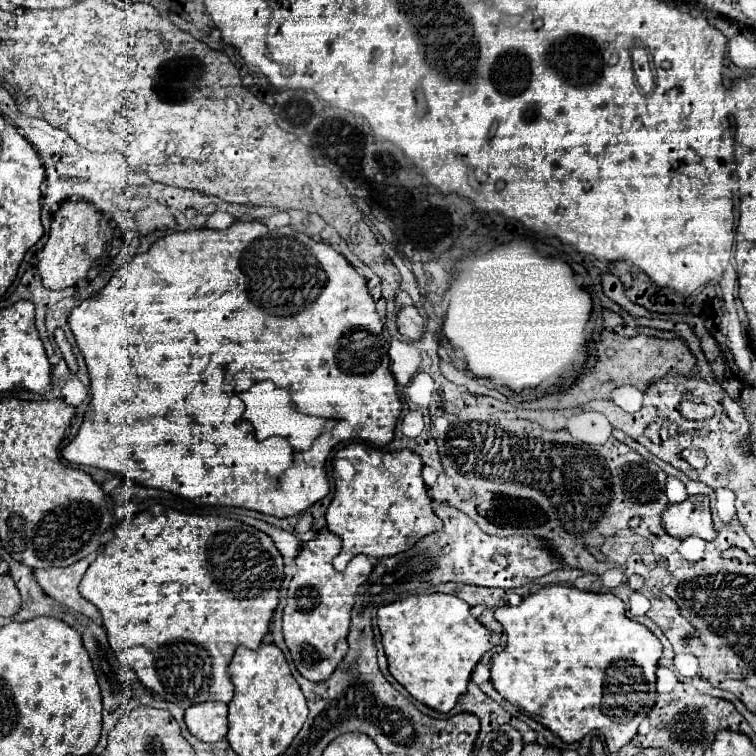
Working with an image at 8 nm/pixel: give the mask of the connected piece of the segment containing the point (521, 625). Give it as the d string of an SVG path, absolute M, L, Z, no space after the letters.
M553 584L525 596L519 606L497 608L495 618L507 632L507 646L491 658L491 682L505 700L533 714L535 722L549 728L565 744L579 742L591 730L603 732L609 752L619 752L633 740L647 708L655 704L655 670L663 648L651 630L625 616L625 604L617 596Z

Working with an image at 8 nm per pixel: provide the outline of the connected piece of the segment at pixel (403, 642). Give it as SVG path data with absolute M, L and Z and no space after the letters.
M435 592L435 594L407 596L393 604L381 606L377 612L377 624L379 624L385 654L387 654L389 672L417 702L437 712L449 712L455 706L457 698L467 690L467 682L471 678L475 664L497 642L497 634L485 628L469 610L471 610L469 604L463 602L461 598Z

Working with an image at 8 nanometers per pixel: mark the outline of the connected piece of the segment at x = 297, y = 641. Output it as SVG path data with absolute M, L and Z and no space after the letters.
M319 532L299 550L297 574L287 588L287 606L283 610L283 636L295 668L311 682L323 682L337 668L347 652L347 632L357 588L367 580L373 564L367 556L355 556L345 572L335 572L333 558L339 554L341 540L333 532Z

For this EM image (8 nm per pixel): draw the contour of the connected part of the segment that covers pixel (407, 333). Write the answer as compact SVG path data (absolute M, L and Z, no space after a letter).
M407 306L401 308L401 312L397 314L397 324L399 324L399 332L403 334L403 338L407 340L419 340L423 336L423 326L425 326L425 318L419 314L417 308Z

